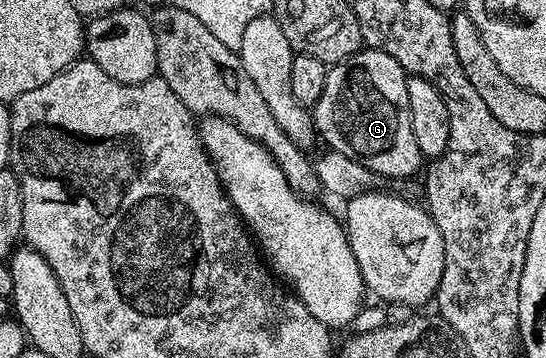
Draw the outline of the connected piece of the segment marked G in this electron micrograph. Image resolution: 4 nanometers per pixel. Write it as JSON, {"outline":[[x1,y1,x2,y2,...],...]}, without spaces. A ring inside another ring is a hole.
{"outline":[[363,47,356,54,352,54,346,60,341,60,339,64,333,65,326,73,326,81,324,82,324,94,320,94,320,98,312,105,312,115,314,117,314,126,319,137,326,139,325,147,327,149,339,152,340,154,348,154,356,162,360,162,364,166,368,166,368,170,375,172,379,178,389,178,394,172,402,172,407,178,414,178,423,171,424,157,420,146,416,146,416,137,412,134,412,118,408,114,408,86,406,81,408,74,400,66,400,62,396,62,396,58,392,58,392,54,384,54,375,48]]}

